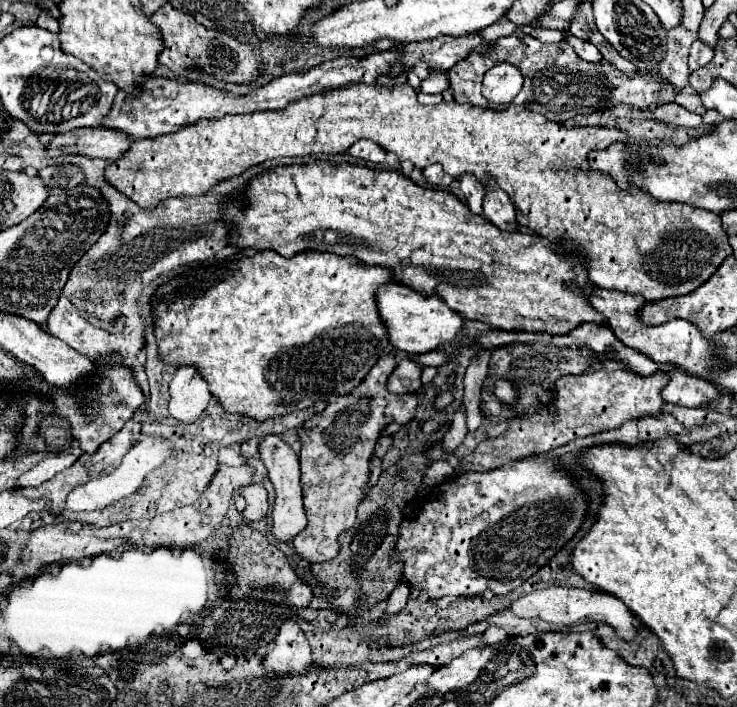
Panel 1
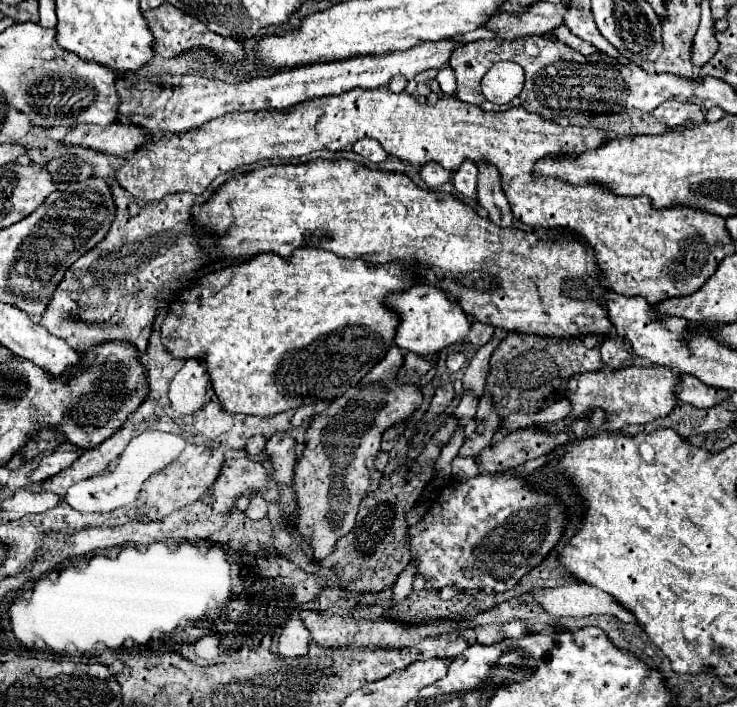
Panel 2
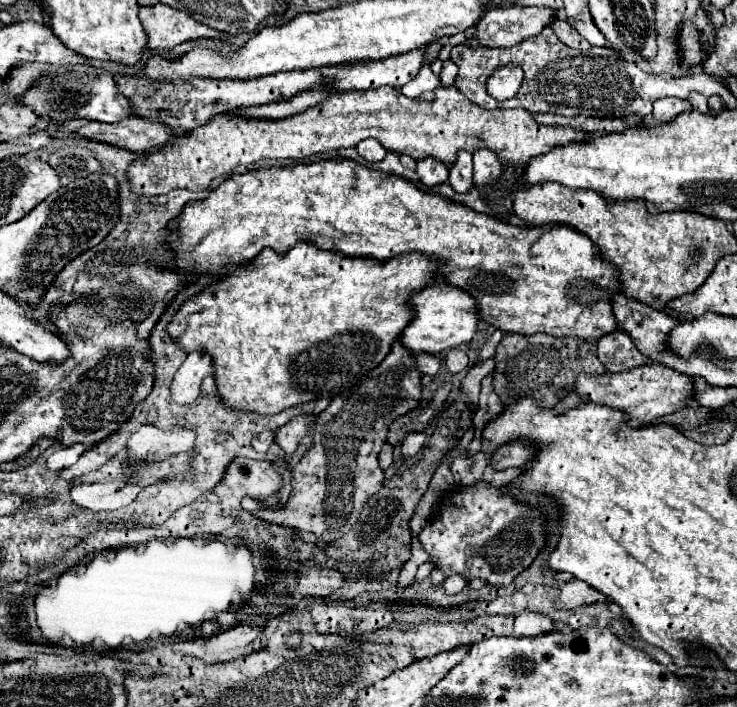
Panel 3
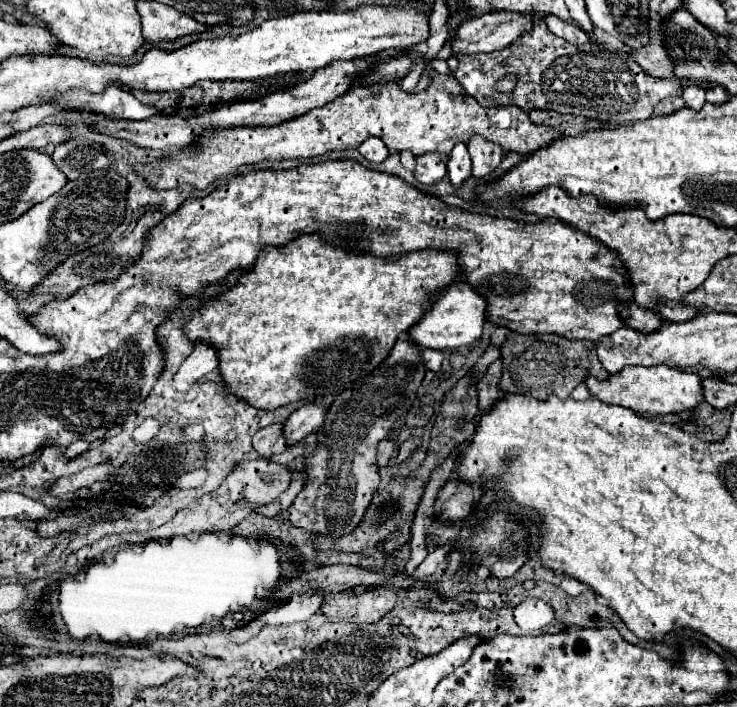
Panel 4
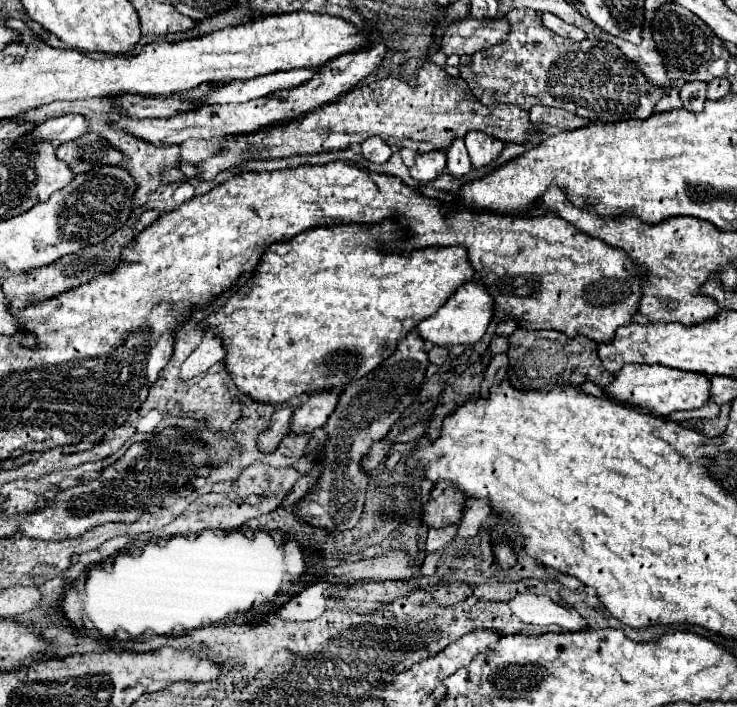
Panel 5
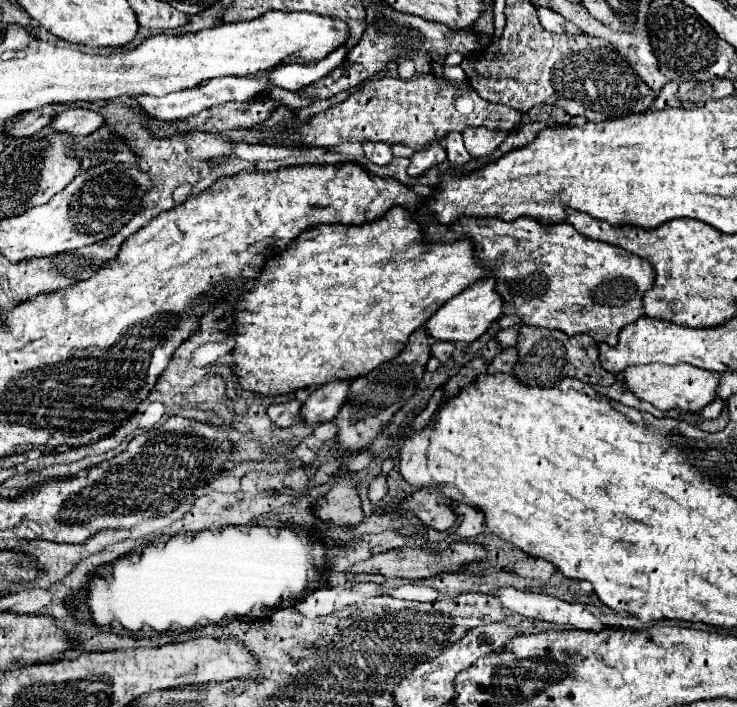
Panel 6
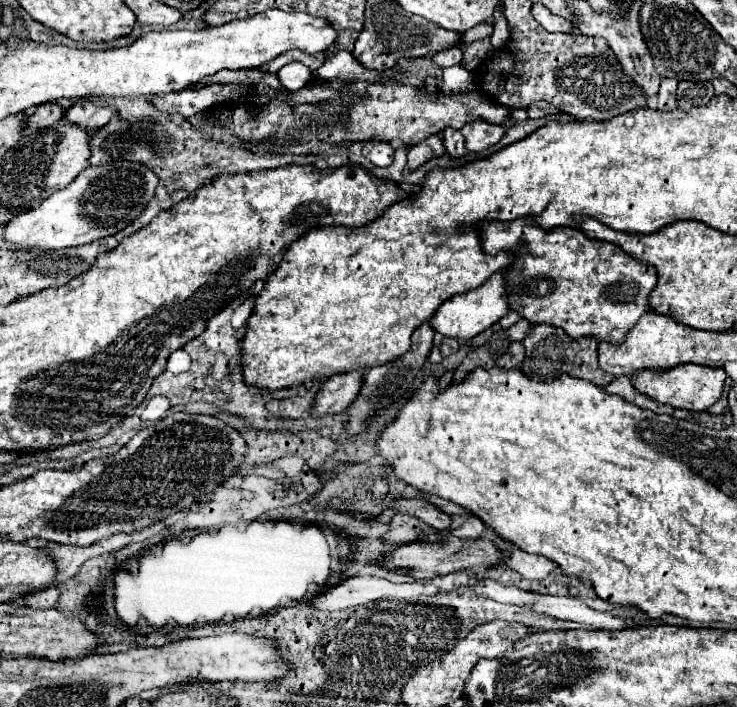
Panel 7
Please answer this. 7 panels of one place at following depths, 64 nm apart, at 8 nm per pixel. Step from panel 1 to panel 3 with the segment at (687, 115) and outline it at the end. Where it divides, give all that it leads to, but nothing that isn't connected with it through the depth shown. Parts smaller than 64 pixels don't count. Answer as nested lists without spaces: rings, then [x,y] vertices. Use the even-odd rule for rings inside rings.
[[[662,98],[658,102],[654,102],[654,110],[652,110],[652,120],[654,122],[670,122],[672,118],[676,118],[680,112],[692,110],[688,100],[680,100],[680,98]]]

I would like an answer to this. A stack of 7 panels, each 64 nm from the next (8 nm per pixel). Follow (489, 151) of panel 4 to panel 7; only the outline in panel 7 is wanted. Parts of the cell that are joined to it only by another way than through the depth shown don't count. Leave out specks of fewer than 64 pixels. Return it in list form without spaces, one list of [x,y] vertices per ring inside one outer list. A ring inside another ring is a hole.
[[[474,118],[472,122],[466,122],[464,130],[460,132],[466,138],[466,150],[480,152],[488,148],[490,144],[496,144],[504,136],[506,130],[500,124],[492,124],[482,118]]]

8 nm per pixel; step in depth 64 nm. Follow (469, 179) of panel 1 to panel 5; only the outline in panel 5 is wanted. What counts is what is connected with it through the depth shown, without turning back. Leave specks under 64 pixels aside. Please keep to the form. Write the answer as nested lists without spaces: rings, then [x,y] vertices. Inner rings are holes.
[[[454,138],[454,140],[452,140],[450,148],[446,150],[446,156],[448,156],[448,164],[446,164],[446,168],[448,168],[448,172],[450,172],[452,176],[456,176],[456,178],[464,176],[464,174],[472,168],[462,138]]]

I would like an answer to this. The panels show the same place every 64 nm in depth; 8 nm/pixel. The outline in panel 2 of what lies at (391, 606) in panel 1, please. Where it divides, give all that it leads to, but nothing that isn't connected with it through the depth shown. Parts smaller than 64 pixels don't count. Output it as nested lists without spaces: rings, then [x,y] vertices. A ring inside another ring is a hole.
[[[410,562],[410,564],[402,570],[402,574],[398,576],[398,580],[396,580],[396,584],[394,584],[394,590],[392,590],[396,602],[404,600],[404,598],[412,592],[412,582],[414,582],[414,578],[416,578],[416,574],[412,574],[412,572],[416,572],[416,564],[414,564],[414,562]]]

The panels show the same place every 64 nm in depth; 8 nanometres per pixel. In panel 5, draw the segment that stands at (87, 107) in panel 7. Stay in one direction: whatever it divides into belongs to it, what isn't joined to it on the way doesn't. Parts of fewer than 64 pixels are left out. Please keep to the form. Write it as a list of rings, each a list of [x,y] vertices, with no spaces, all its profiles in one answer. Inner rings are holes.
[[[64,114],[60,118],[44,120],[26,138],[44,136],[44,138],[48,138],[52,142],[56,142],[56,140],[68,142],[68,140],[76,140],[78,136],[82,136],[84,132],[88,132],[88,124],[90,124],[90,120],[86,116],[82,116],[82,114]]]

